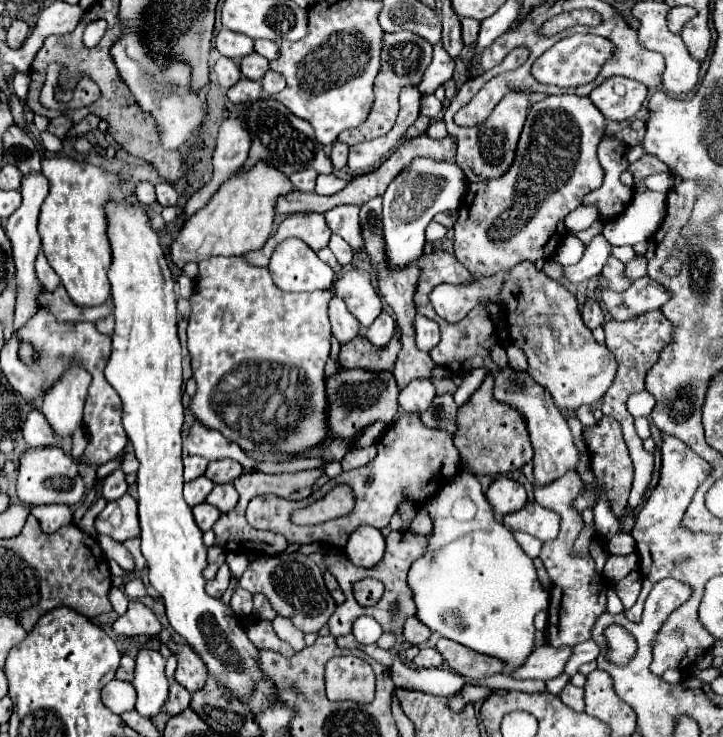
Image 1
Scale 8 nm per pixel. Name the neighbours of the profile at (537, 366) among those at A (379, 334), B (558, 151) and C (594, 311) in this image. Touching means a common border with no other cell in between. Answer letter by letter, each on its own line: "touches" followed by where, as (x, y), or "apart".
A: apart
B: touches (506, 269)
C: touches (584, 321)

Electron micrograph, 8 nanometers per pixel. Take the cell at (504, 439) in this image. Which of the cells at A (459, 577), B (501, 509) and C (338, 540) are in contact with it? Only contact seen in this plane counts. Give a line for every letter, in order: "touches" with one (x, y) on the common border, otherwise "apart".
A: touches (469, 472)
B: touches (503, 475)
C: touches (458, 452)

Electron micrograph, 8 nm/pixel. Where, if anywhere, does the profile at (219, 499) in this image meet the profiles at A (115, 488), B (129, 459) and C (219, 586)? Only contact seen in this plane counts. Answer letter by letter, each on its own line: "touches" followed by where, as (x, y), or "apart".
A: apart
B: apart
C: apart

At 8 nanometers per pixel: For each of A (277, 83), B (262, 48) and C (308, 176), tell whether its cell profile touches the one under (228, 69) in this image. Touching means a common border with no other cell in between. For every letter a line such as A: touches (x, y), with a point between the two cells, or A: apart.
A: apart
B: apart
C: apart

